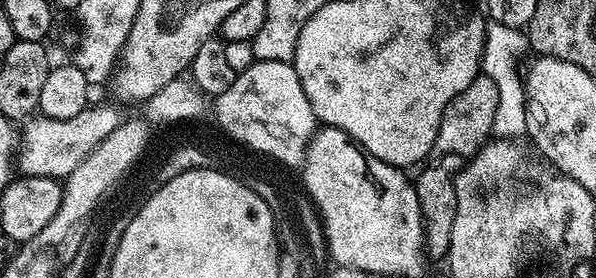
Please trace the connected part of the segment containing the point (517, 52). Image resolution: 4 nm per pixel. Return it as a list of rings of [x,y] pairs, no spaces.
[[[488,22],[481,71],[482,74],[493,77],[493,82],[497,84],[497,117],[493,117],[493,135],[496,140],[516,141],[515,139],[527,135],[527,88],[524,72],[522,70],[519,72],[519,62],[522,61],[523,54],[528,54],[528,51],[527,36],[520,28]]]

